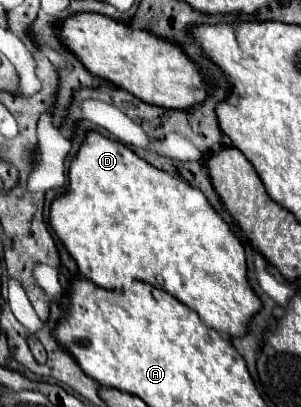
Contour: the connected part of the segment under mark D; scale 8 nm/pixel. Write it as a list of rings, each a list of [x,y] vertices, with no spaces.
[[[87,131],[85,137],[83,137],[83,143],[77,151],[77,155],[73,157],[71,161],[71,167],[69,167],[69,185],[65,189],[65,193],[61,193],[59,197],[53,199],[51,203],[51,211],[49,211],[49,225],[51,229],[55,231],[55,235],[61,239],[61,243],[65,245],[65,249],[71,253],[71,257],[75,259],[77,267],[79,267],[79,273],[81,277],[87,277],[89,281],[93,281],[95,285],[99,287],[105,287],[105,289],[115,289],[119,279],[139,279],[139,281],[145,281],[157,289],[163,289],[167,291],[169,295],[173,295],[175,299],[179,299],[181,303],[185,303],[189,309],[193,309],[201,321],[219,331],[219,333],[225,333],[225,335],[243,335],[247,331],[247,323],[249,319],[253,317],[253,313],[259,311],[261,307],[261,301],[257,299],[257,295],[253,293],[249,281],[247,281],[247,259],[245,259],[245,249],[243,245],[239,243],[239,239],[231,233],[229,225],[217,215],[217,211],[209,205],[209,201],[205,199],[205,195],[187,185],[185,181],[181,179],[175,179],[173,175],[169,175],[167,171],[163,169],[157,169],[153,167],[151,163],[147,163],[145,159],[141,159],[131,147],[119,143],[119,141],[111,141],[107,137],[103,137],[101,133],[97,131]]]

